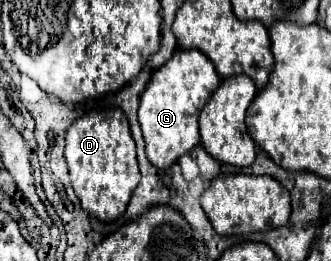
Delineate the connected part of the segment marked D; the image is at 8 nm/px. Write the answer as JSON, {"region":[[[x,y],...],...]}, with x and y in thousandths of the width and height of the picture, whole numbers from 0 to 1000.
{"region":[[[320,414],[242,444],[199,513],[193,590],[211,697],[248,797],[308,851],[338,851],[369,828],[423,697],[411,559],[393,521],[381,437],[363,414]]]}

